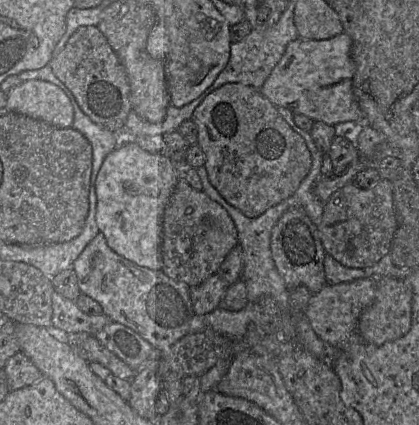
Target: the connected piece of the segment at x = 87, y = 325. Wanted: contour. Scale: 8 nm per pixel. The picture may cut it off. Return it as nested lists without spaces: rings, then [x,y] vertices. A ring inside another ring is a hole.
[[[56,290],[52,295],[52,326],[66,333],[86,332],[95,335],[111,320],[105,314],[88,315]]]

